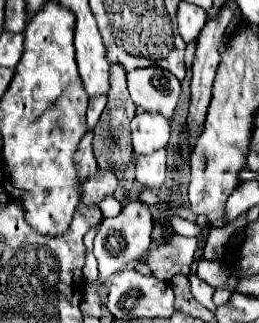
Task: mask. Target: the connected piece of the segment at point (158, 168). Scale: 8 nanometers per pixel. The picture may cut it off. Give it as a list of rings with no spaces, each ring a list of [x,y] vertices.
[[[159,149],[157,153],[141,155],[135,161],[137,181],[147,189],[159,189],[167,179],[167,151]]]

